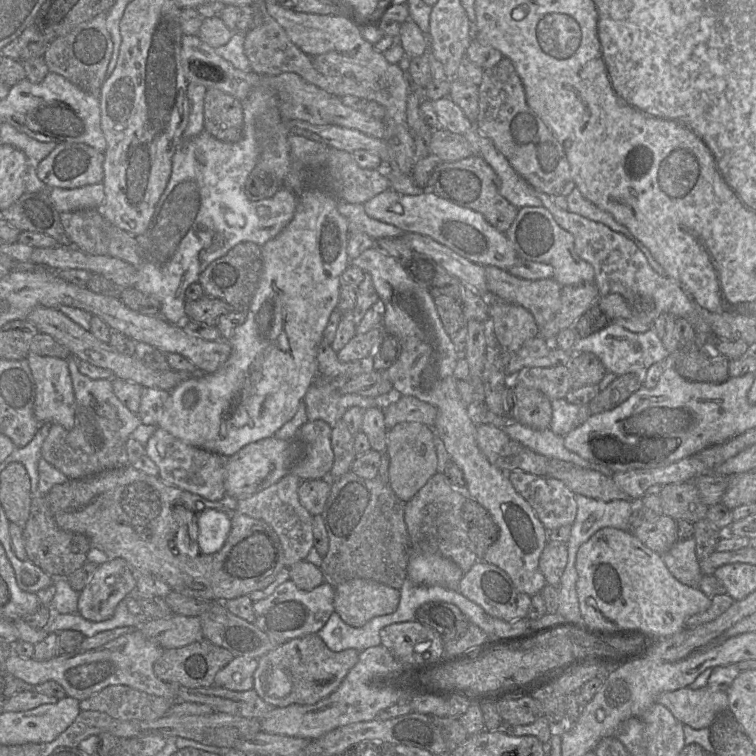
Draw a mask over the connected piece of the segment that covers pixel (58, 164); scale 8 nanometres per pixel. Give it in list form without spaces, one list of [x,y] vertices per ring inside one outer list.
[[[60,143],[36,164],[37,176],[48,187],[77,188],[102,183],[104,153],[83,143]]]

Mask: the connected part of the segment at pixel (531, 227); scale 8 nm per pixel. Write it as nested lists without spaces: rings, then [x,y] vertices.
[[[527,206],[518,209],[505,235],[518,257],[551,265],[554,268],[553,279],[562,287],[595,281],[592,265],[583,260],[575,251],[573,235],[559,226],[545,207]]]

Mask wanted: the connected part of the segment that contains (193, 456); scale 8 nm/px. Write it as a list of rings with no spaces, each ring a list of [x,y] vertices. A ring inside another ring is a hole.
[[[157,427],[144,446],[147,455],[158,467],[158,477],[165,483],[210,501],[226,497],[225,477],[229,456],[223,456],[192,446]]]

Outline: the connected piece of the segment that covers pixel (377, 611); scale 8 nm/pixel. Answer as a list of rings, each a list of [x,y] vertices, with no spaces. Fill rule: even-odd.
[[[355,578],[334,587],[334,612],[349,626],[359,628],[372,618],[396,611],[400,591],[375,580]]]

